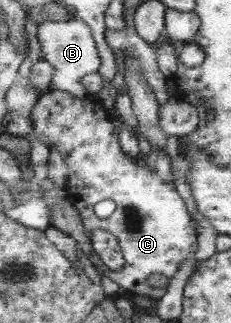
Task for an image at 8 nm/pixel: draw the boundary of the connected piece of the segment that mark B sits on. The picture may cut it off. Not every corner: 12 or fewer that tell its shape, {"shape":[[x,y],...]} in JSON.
{"shape":[[77,18],[38,26],[48,88],[78,97],[102,63],[92,28]]}

